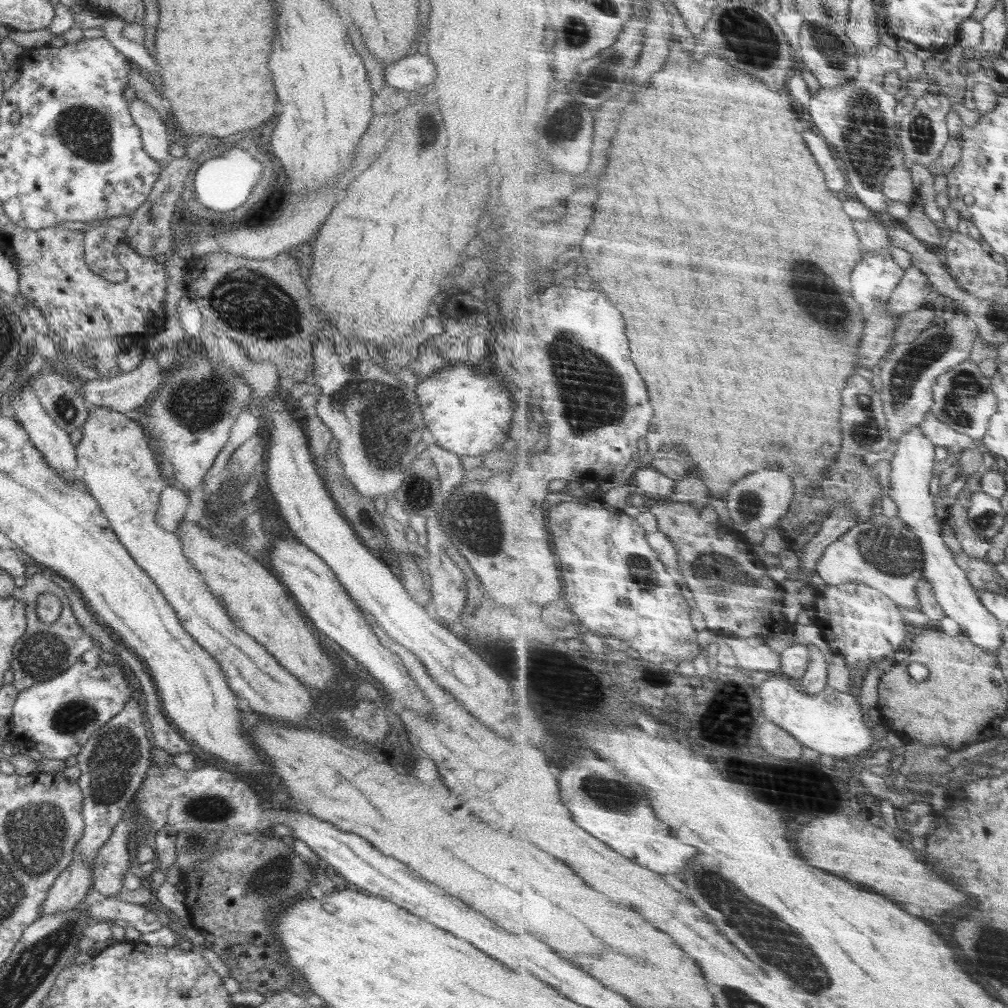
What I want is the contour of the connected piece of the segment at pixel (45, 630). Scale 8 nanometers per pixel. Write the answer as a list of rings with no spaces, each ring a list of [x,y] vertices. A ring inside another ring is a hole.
[[[40,571],[34,573],[31,577],[25,578],[24,586],[21,588],[16,587],[11,596],[17,600],[22,600],[26,604],[26,612],[24,613],[26,613],[27,618],[27,631],[16,640],[12,652],[13,659],[11,660],[14,673],[12,686],[18,689],[18,692],[60,675],[61,672],[66,671],[68,667],[76,663],[84,652],[94,646],[90,635],[76,621],[76,616],[72,613],[69,600],[64,596],[64,592],[51,579],[44,578]],[[45,593],[53,594],[62,603],[59,619],[51,624],[42,623],[36,615],[38,596]]]

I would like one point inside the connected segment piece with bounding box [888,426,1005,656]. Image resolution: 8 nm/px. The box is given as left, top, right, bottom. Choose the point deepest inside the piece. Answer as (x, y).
(913, 467)

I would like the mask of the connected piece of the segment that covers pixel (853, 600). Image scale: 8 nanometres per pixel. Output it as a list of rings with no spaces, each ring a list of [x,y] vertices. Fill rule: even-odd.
[[[860,581],[828,584],[825,590],[817,591],[814,603],[817,617],[826,620],[832,630],[828,630],[828,634],[833,636],[829,639],[824,637],[824,640],[835,655],[846,660],[846,664],[860,678],[862,670],[868,670],[870,666],[905,650],[906,636],[913,630],[910,624],[906,624],[901,605],[884,592]]]

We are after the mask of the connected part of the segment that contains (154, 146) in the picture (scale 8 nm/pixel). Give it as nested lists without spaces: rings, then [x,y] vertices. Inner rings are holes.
[[[142,99],[130,100],[128,108],[134,123],[140,129],[144,150],[161,167],[166,162],[166,158],[170,156],[168,132],[165,124],[160,120],[158,112]]]

